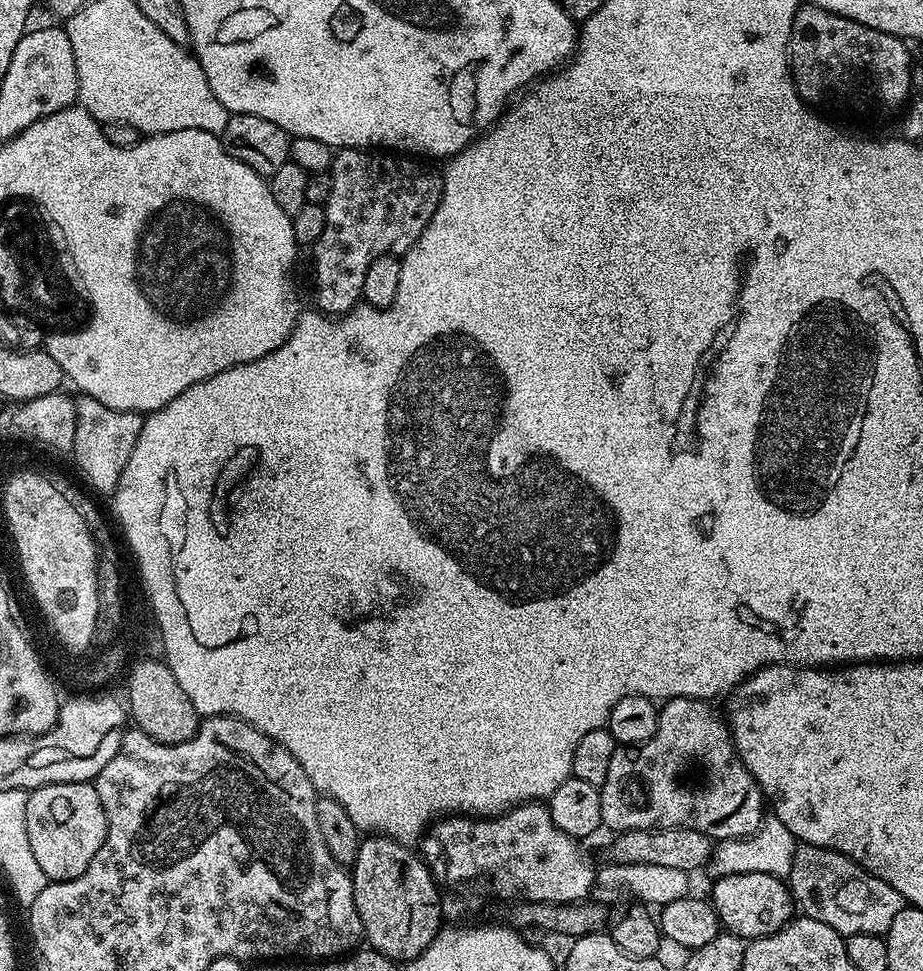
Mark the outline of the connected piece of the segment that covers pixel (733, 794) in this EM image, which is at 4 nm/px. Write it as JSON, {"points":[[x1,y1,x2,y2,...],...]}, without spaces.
{"points":[[674,698,663,701,658,718,658,730,654,730,654,738,639,746,617,746,614,750,614,758,610,758,610,767,606,774,606,782,599,785,602,798,602,825,605,829,613,828,613,833,619,834,630,830,646,830,647,828,689,828,698,830,702,834,712,837,713,841,740,840,750,837,759,831,766,817,766,801,763,792,760,791,758,782,746,770,742,758,736,753,736,744,732,741,732,731,729,730,725,717,720,716,712,709,711,703,703,700,691,700,690,698]]}

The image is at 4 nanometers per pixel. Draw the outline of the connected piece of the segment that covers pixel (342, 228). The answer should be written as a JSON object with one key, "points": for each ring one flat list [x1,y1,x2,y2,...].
{"points":[[344,148,339,149,332,157,332,185,330,186,330,198,324,205,324,213,326,214,326,227,322,230,322,238,320,244,328,247,328,252,320,252,316,256,316,304,315,307,319,311,329,316,342,316,349,312,350,309,361,303,364,291,362,290,362,282,366,282,366,270,370,270,370,264,379,256,393,255,397,258,403,257,405,252,410,250,410,246,414,246,414,242,418,242,418,238,422,234,422,230,426,230,426,226,430,222,430,218,434,218,434,210,438,210,438,202,442,198,442,180,439,175,436,176,428,168,423,168,421,161,416,158,405,158,400,154,385,154,380,150,367,150,361,148]]}

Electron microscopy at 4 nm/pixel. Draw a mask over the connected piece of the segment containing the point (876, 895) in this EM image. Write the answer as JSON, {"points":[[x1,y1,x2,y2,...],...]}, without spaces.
{"points":[[797,843,786,883,803,915,826,922,826,926,845,938,854,934,884,936,890,926,894,926,894,918,898,918,898,914,906,907,902,894,898,894,894,886,882,882,882,878,871,876,849,856,813,844]]}

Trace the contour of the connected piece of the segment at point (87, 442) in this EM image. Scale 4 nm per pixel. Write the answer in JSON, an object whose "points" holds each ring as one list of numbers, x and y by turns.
{"points":[[83,394,77,395,75,402,76,425,71,459,76,459,81,474,94,491,115,493,122,470,126,470,126,462,130,462,130,454,134,454,134,442,138,442,138,434,142,434,145,417,139,412,123,412,102,406,102,402]]}

